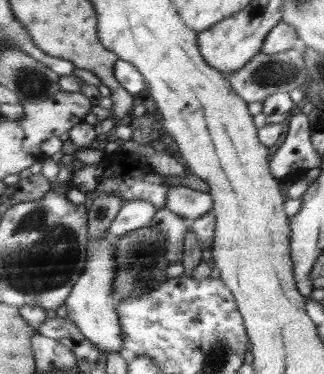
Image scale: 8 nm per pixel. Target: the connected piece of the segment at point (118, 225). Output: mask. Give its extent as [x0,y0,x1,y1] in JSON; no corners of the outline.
[107,200,158,238]

